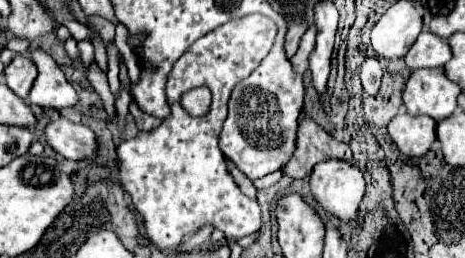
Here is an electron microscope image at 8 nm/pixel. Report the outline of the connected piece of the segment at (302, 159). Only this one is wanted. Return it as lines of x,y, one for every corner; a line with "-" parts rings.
304,117
298,125
298,149
284,171
276,171
254,181
256,189
266,189
274,185
282,175
293,179
303,179
312,173
314,165
324,159
352,159
352,151
346,143
336,141
328,131
324,131
314,119

